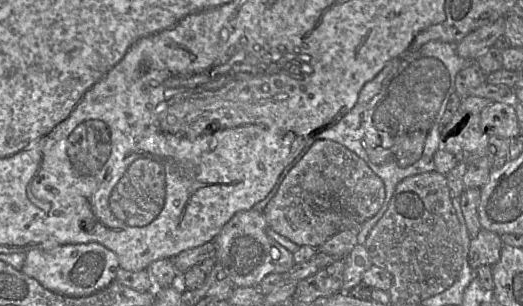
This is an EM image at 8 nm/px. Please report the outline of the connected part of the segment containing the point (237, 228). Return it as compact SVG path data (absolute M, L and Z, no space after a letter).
M254 210L236 213L214 238L215 258L227 271L236 287L255 286L271 273L286 273L295 264L293 253L267 235L263 213Z

